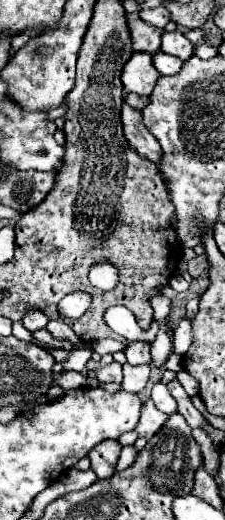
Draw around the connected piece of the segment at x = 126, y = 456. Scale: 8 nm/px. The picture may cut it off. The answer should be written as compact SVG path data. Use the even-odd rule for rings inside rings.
M131 444L131 446L123 446L123 450L121 450L121 456L119 456L119 462L117 462L117 466L115 466L115 472L121 472L121 470L125 470L133 460L135 460L135 456L137 456L137 450L135 450L135 444Z

